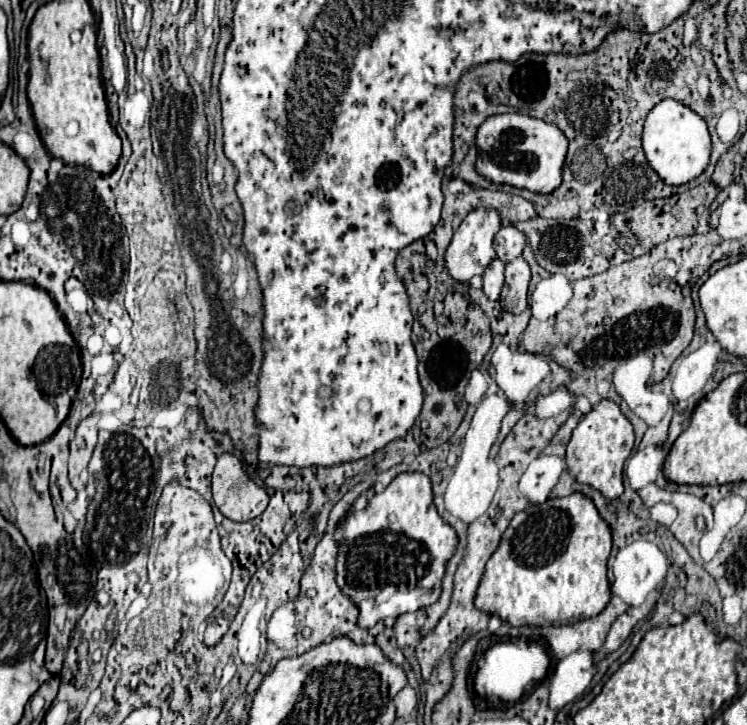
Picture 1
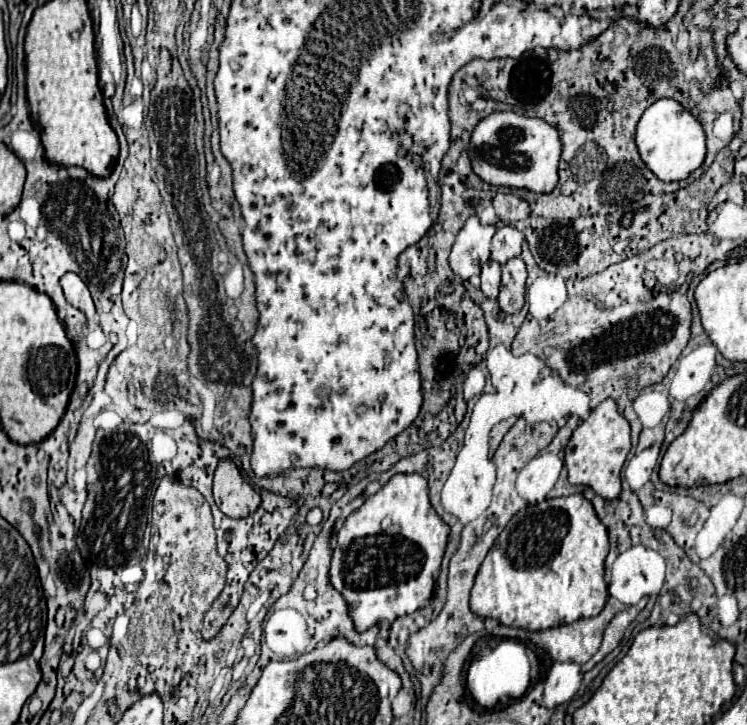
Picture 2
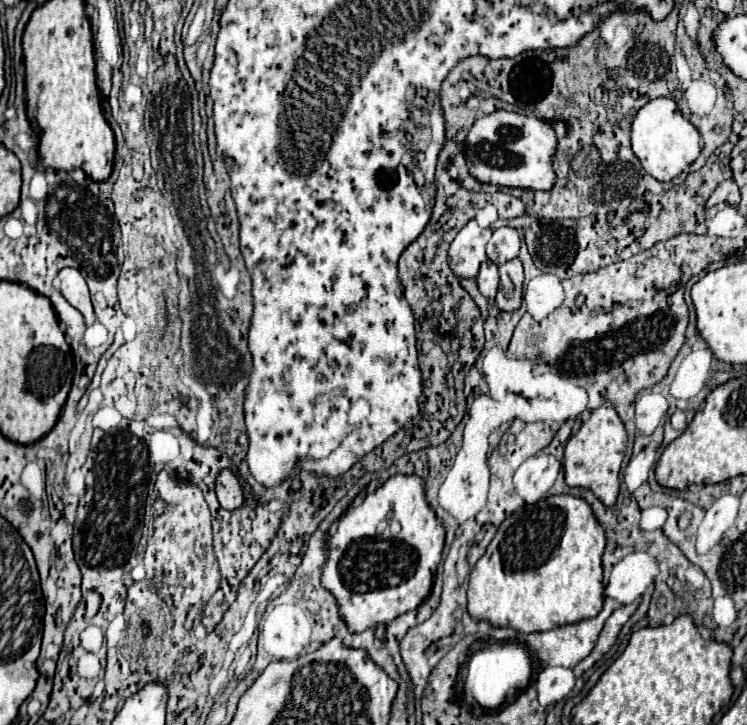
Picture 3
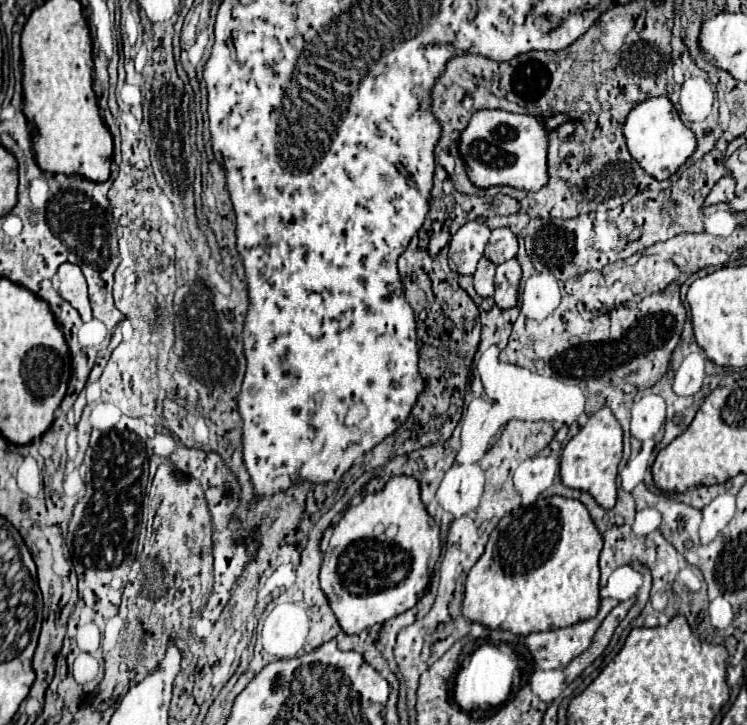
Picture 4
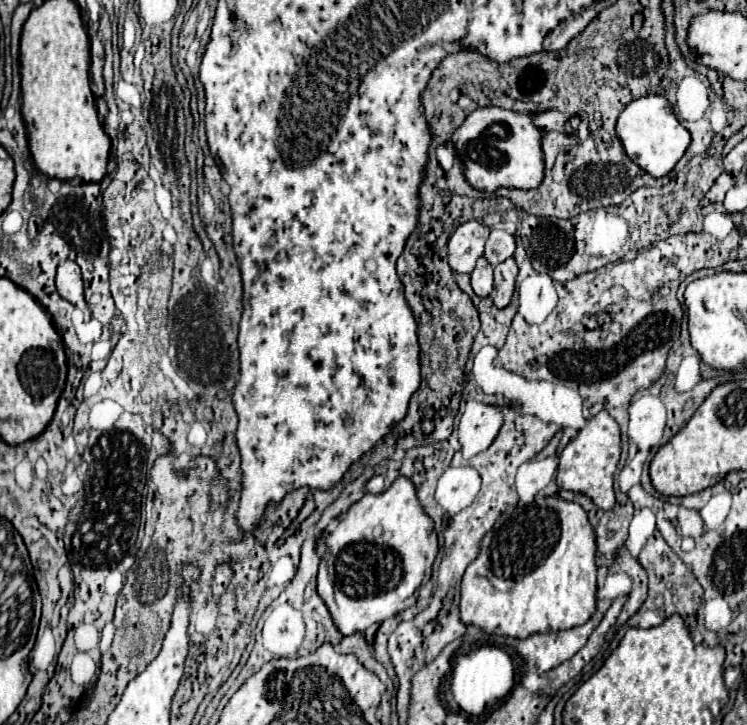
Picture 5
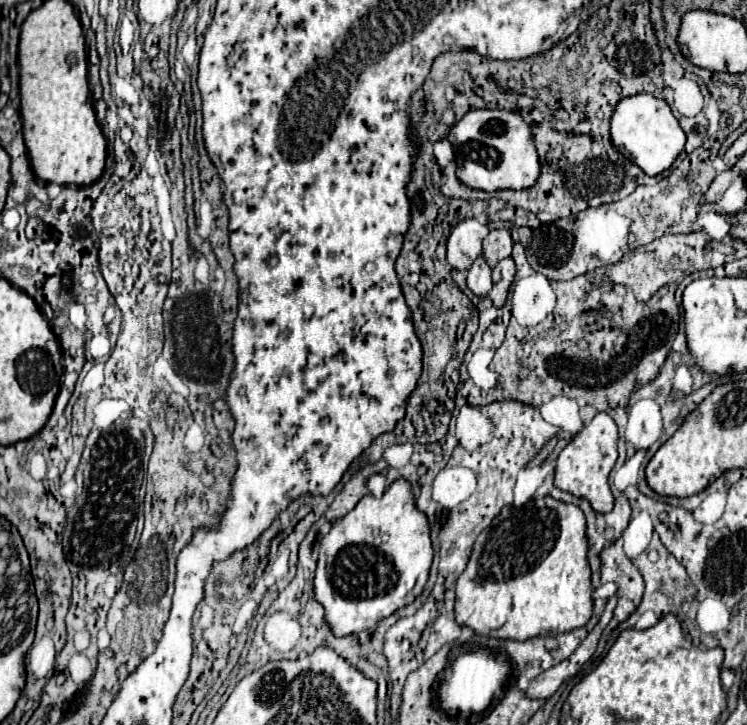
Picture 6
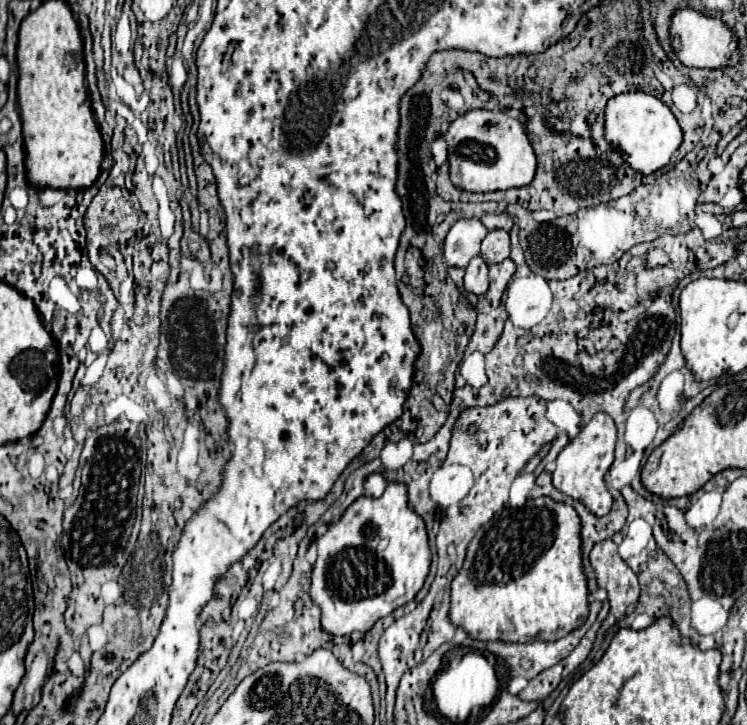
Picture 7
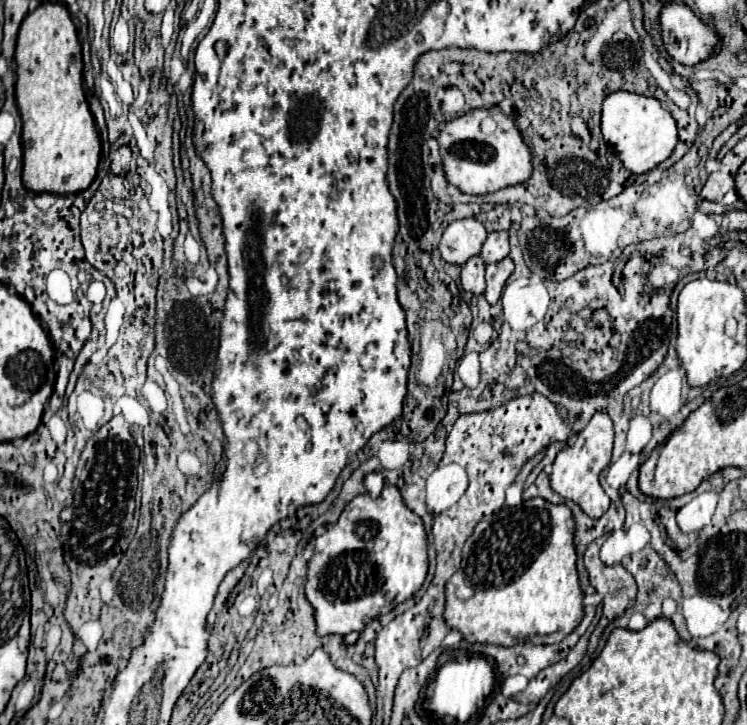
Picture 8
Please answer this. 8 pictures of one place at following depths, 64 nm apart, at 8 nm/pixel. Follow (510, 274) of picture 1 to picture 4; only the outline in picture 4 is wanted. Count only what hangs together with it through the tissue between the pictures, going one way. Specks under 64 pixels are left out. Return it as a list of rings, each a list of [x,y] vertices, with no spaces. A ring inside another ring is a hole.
[[[516,258],[506,260],[504,264],[496,266],[496,292],[494,292],[494,302],[498,308],[506,310],[506,308],[514,308],[518,302],[518,284],[520,284],[520,264],[516,262]]]

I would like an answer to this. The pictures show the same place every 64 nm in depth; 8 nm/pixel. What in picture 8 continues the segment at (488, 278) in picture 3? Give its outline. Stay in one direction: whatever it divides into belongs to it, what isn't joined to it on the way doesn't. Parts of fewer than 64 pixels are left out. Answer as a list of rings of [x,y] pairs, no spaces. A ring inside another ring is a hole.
[[[480,256],[470,258],[466,264],[462,264],[462,272],[460,272],[460,282],[462,288],[474,296],[482,294],[486,288],[486,280],[484,280],[484,262]]]

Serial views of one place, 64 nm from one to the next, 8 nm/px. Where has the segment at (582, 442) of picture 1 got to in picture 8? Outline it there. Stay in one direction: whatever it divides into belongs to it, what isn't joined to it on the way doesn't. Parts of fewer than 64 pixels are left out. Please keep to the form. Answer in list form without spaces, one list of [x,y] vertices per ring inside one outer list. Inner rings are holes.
[[[594,414],[588,426],[576,434],[576,442],[572,446],[566,446],[554,460],[552,474],[550,474],[550,486],[554,492],[558,492],[562,498],[576,502],[584,514],[590,518],[600,518],[608,510],[608,496],[602,490],[598,476],[600,472],[610,464],[612,456],[612,444],[614,444],[614,428],[612,420],[608,416]]]

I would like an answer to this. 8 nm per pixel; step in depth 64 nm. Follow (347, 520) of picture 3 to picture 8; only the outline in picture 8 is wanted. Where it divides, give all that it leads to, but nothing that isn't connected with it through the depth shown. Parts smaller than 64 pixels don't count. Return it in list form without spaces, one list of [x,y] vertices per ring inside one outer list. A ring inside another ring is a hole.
[[[386,484],[382,494],[372,500],[366,494],[356,496],[348,502],[338,522],[330,526],[322,536],[314,540],[314,556],[308,560],[306,572],[306,598],[314,608],[316,634],[346,636],[350,632],[362,632],[368,622],[380,614],[390,612],[396,604],[414,596],[420,590],[428,572],[428,550],[426,532],[420,516],[406,508],[396,486]]]

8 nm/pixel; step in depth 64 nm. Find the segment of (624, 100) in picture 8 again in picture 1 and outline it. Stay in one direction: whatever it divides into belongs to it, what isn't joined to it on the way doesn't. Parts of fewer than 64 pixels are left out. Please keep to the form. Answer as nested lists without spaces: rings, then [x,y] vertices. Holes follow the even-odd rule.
[[[662,100],[658,102],[644,120],[642,130],[642,148],[648,164],[654,172],[672,186],[680,186],[700,176],[710,160],[710,134],[702,116],[698,116],[688,106],[678,100]]]

